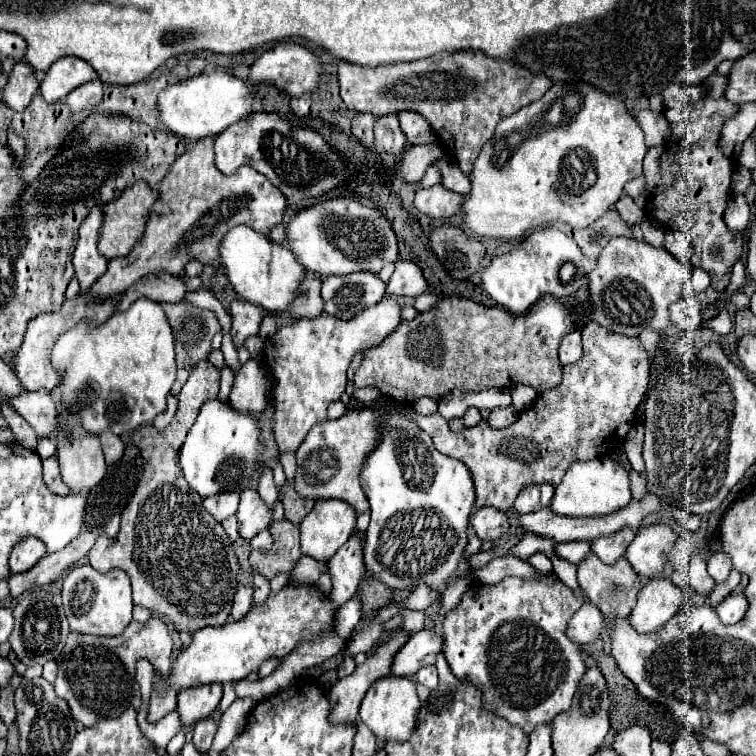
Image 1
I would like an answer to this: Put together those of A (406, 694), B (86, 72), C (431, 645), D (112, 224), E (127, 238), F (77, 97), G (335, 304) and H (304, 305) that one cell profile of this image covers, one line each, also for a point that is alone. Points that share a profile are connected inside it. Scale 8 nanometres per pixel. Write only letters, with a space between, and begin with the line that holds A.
A
B
C
D E
F
G
H

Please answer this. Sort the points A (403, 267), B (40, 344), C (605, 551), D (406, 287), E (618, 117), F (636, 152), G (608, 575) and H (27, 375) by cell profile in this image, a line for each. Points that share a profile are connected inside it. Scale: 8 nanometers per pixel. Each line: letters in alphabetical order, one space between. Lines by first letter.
A D
B H
C
E F
G

